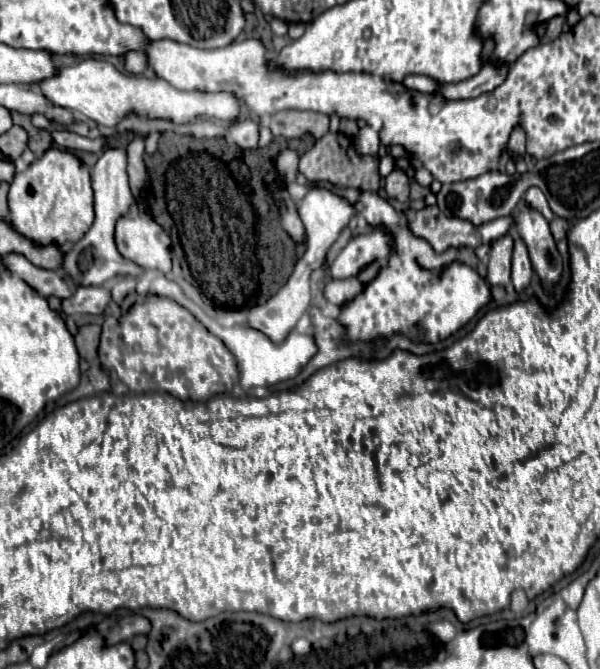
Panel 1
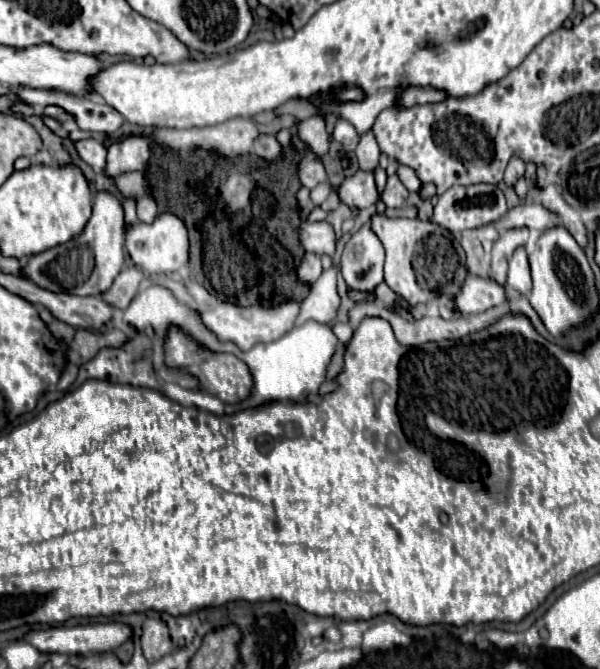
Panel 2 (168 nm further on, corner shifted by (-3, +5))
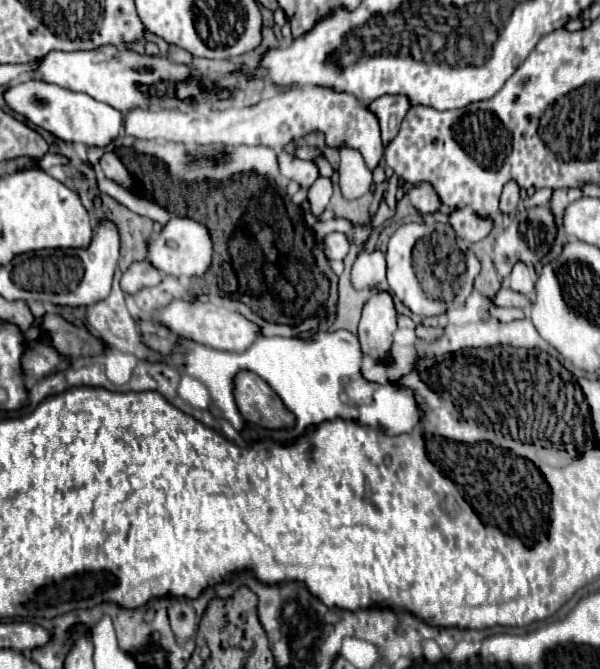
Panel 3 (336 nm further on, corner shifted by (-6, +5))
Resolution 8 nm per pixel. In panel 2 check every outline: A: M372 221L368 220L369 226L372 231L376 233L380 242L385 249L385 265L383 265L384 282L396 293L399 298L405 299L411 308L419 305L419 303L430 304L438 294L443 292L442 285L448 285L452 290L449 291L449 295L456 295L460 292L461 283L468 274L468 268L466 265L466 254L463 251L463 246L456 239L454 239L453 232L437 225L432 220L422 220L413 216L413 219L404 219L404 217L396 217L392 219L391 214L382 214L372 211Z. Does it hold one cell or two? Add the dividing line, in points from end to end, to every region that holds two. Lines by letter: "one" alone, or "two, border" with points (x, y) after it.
A: one

